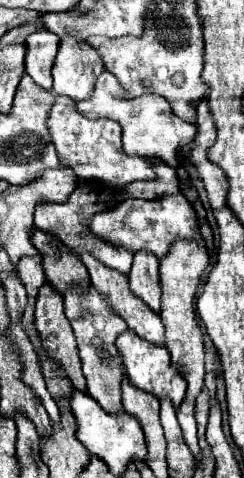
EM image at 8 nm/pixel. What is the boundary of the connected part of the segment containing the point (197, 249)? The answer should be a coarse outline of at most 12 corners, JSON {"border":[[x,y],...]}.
{"border":[[180,239],[160,261],[162,323],[188,391],[178,423],[194,457],[194,401],[204,389],[196,289],[202,243]]}

